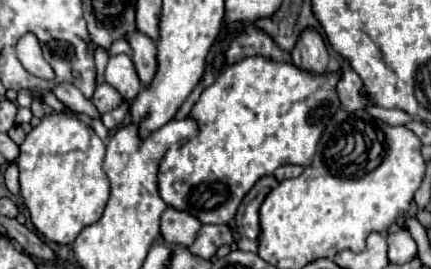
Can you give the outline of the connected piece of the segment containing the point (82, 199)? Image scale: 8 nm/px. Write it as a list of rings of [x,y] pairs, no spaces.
[[[71,110],[69,112],[51,112],[47,114],[25,138],[21,144],[21,154],[17,160],[21,172],[21,196],[25,198],[25,206],[31,214],[31,222],[35,228],[57,244],[71,244],[75,236],[87,226],[99,220],[103,208],[109,200],[109,180],[101,168],[105,156],[105,144],[95,134],[95,130],[83,124]]]

